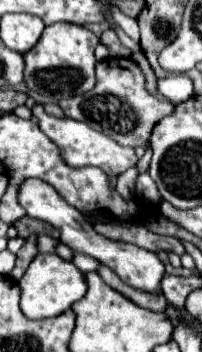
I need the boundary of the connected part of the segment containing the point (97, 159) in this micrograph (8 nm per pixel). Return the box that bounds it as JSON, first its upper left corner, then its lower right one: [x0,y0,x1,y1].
[32,102,138,176]

